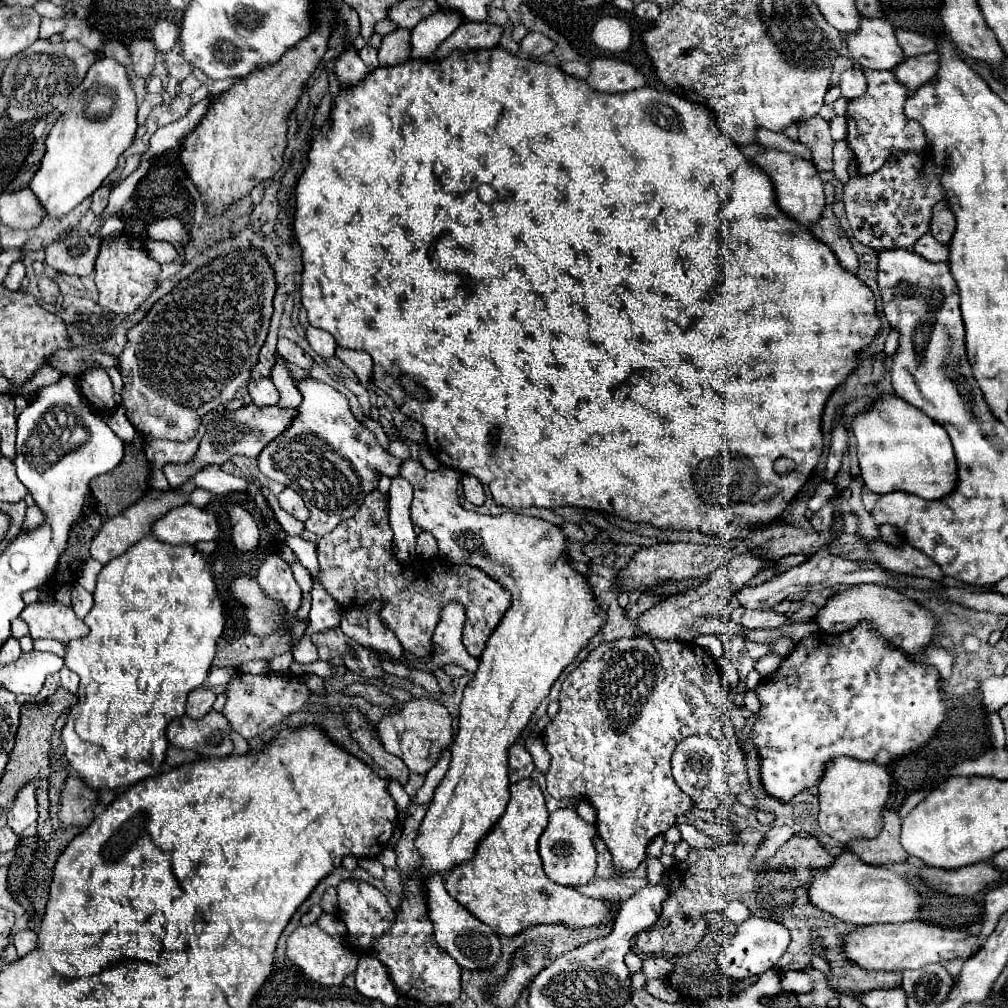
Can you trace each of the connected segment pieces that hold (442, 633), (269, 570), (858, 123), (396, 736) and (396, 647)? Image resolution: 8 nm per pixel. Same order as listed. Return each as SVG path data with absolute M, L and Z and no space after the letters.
M449 601L439 617L439 623L433 631L433 653L431 660L426 663L413 662L407 658L399 663L418 670L433 672L435 669L442 668L447 663L459 665L469 673L475 673L479 659L471 657L461 641L463 635L463 625L465 625L465 607L459 601Z
M269 555L265 563L259 567L257 573L257 583L265 597L281 603L285 607L285 623L295 615L295 611L301 607L301 589L297 581L293 579L291 567L279 557L279 555Z
M863 69L867 79L867 93L851 99L847 107L847 141L855 153L859 173L875 173L897 149L909 149L911 143L927 143L923 127L911 121L903 113L903 103L909 97L909 89L893 77L893 71Z
M411 699L403 711L383 717L383 721L377 725L379 739L383 743L383 749L395 757L399 757L411 773L427 775L427 771L441 759L443 751L453 741L453 727L451 727L451 715L445 705L433 701L433 699Z
M373 599L363 607L355 607L355 609L347 609L341 615L341 631L357 641L361 647L371 649L371 651L379 651L379 653L387 653L393 659L401 659L403 657L403 647L397 641L395 633L389 631L381 617L379 611L383 609L383 603Z

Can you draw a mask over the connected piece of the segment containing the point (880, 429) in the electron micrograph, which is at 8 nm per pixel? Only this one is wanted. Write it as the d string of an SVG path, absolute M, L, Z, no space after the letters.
M895 395L881 397L853 421L865 487L877 495L905 491L921 499L943 499L957 487L957 459L943 427Z

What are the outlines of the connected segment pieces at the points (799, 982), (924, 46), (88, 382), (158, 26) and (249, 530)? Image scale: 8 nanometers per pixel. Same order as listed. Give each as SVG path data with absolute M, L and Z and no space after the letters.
M787 970L781 971L781 987L788 993L808 992L813 988L813 980L809 974L803 971Z
M897 29L897 39L901 43L901 49L905 57L915 57L923 53L933 53L937 43L931 37L925 37L917 31L907 31L907 29Z
M101 369L85 371L79 379L79 389L85 399L89 399L89 405L97 411L107 411L117 405L115 391L109 375Z
M155 21L151 25L151 39L159 51L167 53L179 41L179 25L171 21Z
M227 505L233 525L233 543L239 551L251 551L259 545L260 531L257 523L253 521L251 513L247 513L239 505Z

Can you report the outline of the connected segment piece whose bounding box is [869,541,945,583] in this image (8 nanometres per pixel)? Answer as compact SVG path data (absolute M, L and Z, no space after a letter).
M877 541L877 543L871 543L869 549L871 549L873 559L877 559L883 567L895 573L903 573L911 577L925 577L935 583L943 583L945 579L945 575L941 573L941 567L933 559L923 555L915 547L909 547L907 543L889 545L889 543Z

